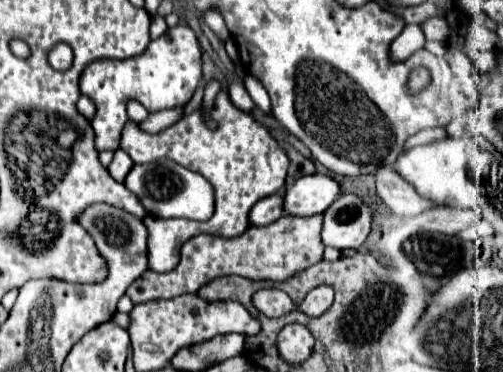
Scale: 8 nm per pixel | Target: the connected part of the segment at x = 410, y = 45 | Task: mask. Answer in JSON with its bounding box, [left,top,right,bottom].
[392,25,426,61]

